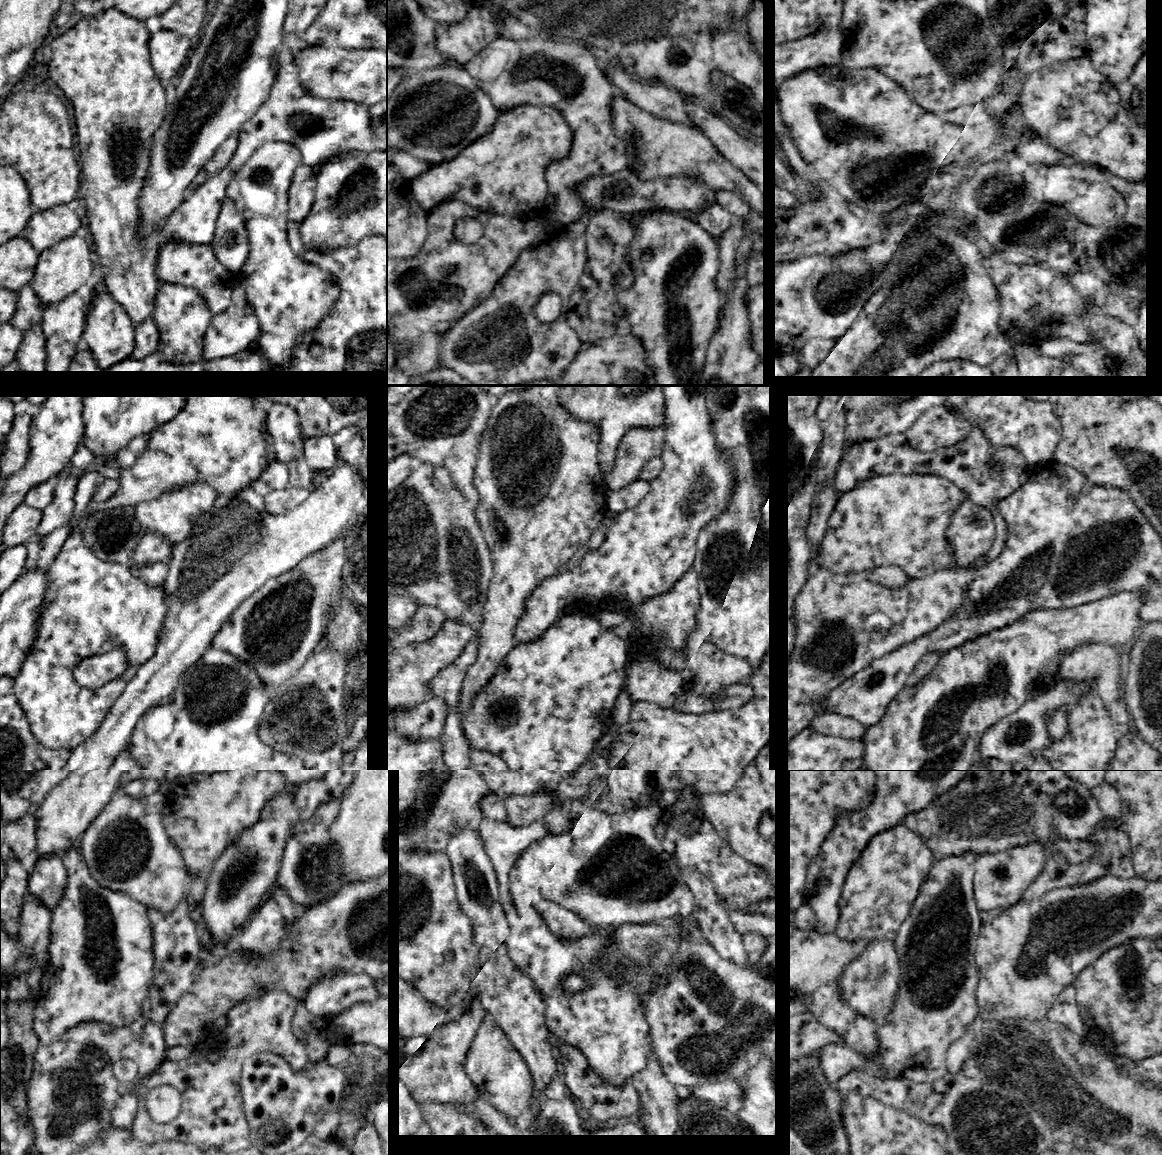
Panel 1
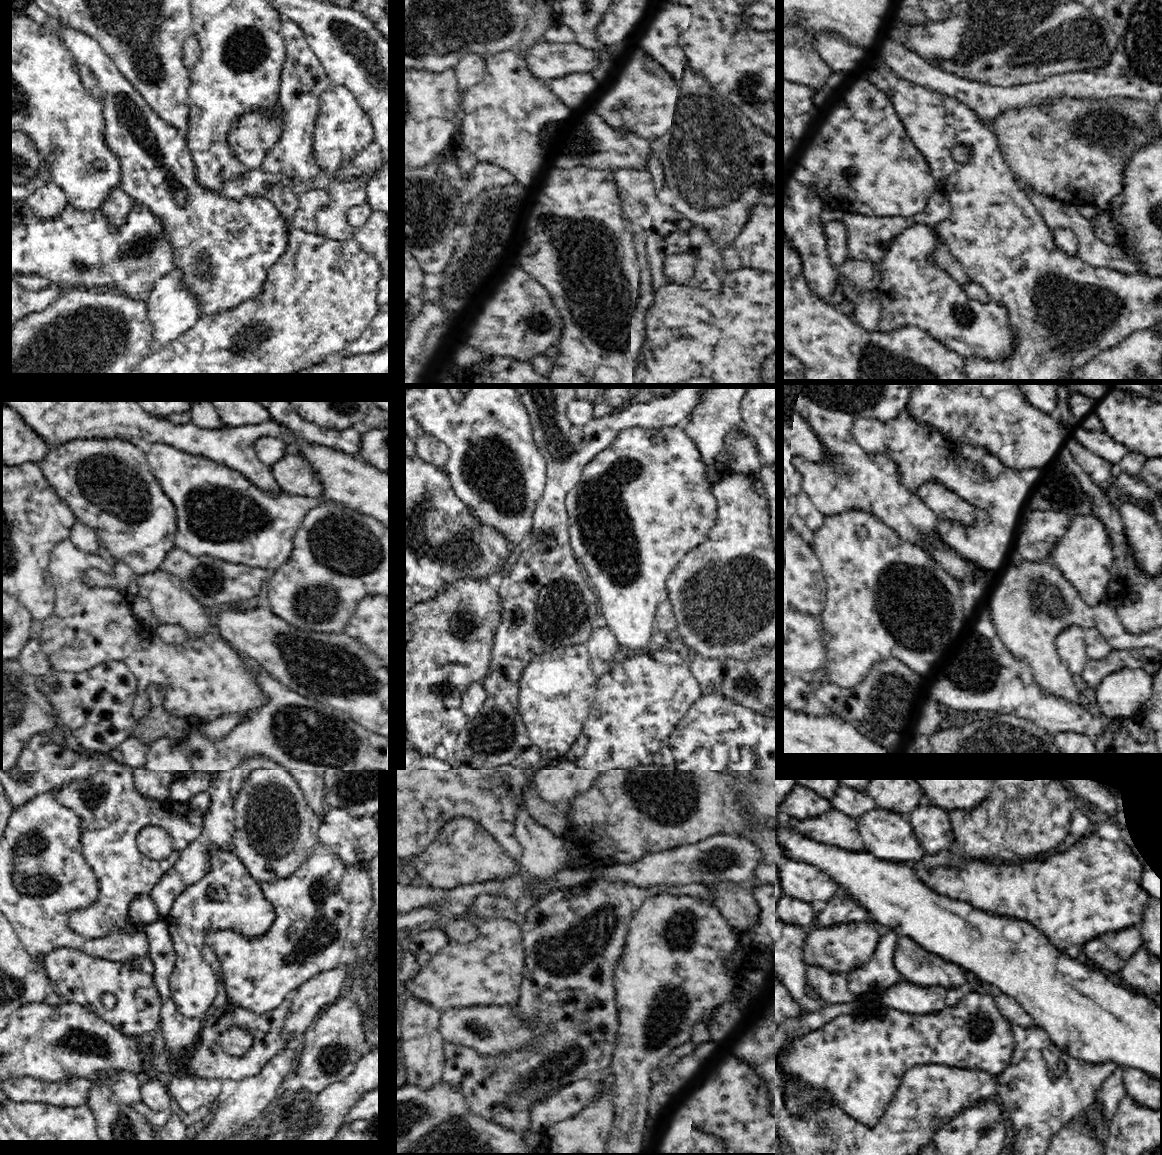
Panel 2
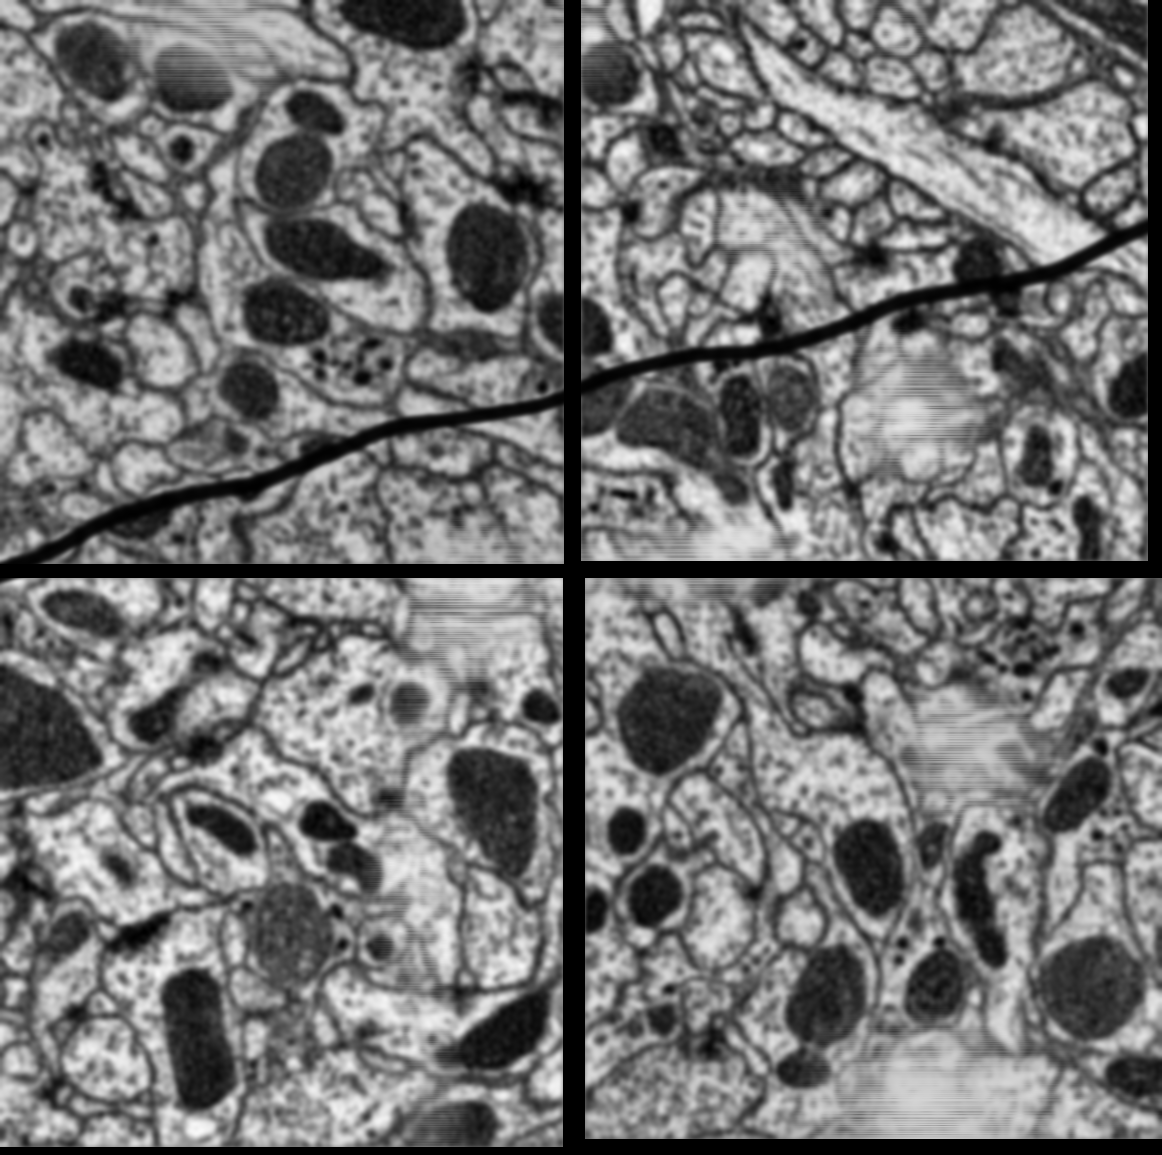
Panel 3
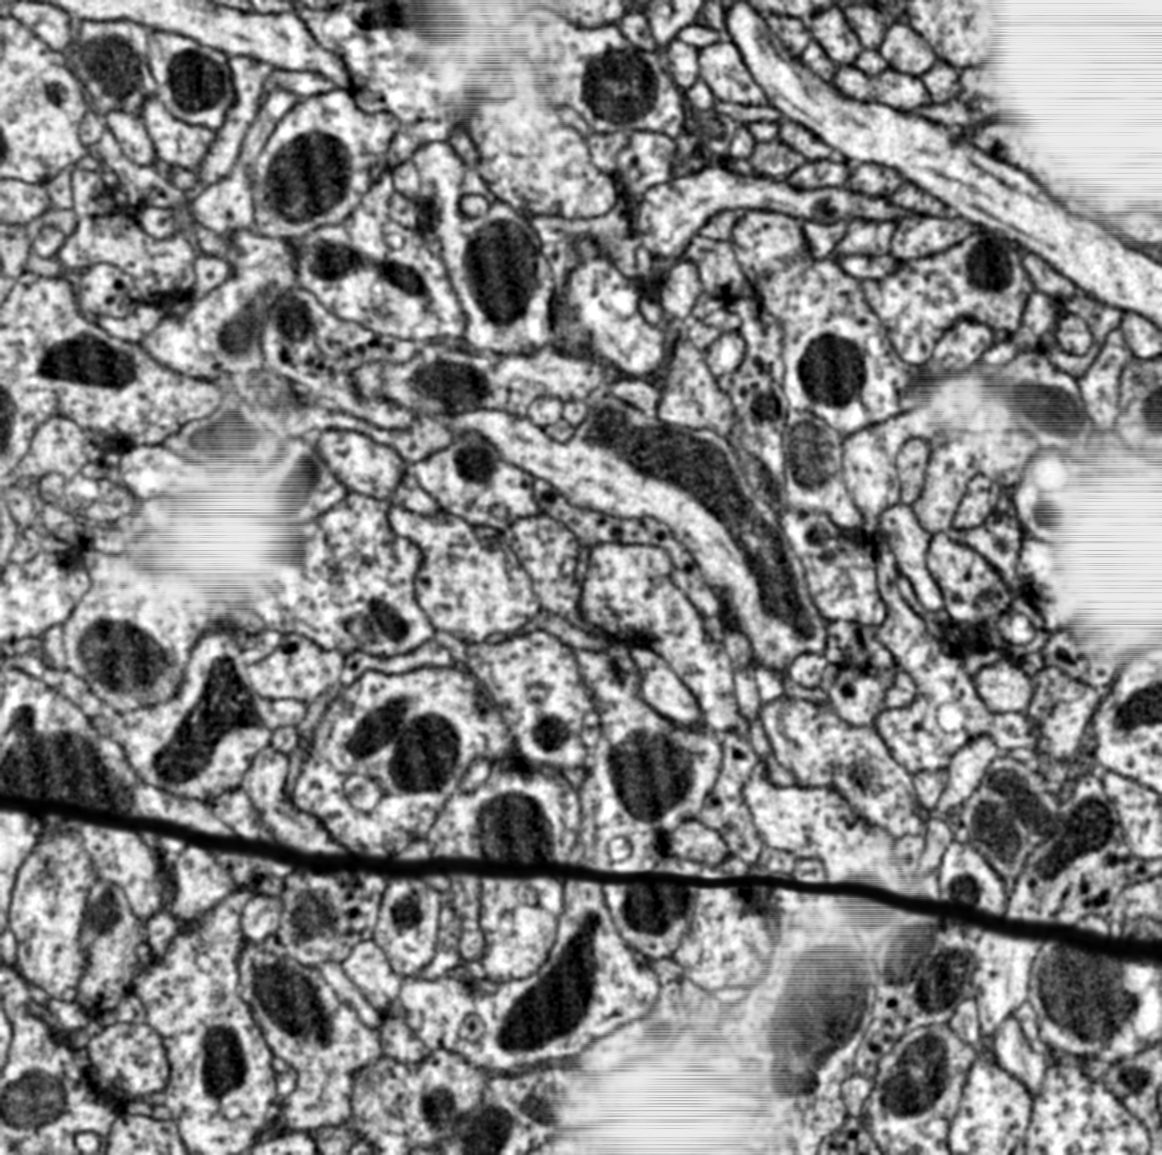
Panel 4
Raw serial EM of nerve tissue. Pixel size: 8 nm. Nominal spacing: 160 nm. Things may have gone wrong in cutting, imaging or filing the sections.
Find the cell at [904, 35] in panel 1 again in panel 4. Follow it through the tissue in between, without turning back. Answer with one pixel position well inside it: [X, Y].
[1093, 990]

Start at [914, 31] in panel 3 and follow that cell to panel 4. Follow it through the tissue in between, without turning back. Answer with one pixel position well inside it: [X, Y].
[905, 52]

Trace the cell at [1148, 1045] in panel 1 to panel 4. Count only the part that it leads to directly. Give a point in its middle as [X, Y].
[132, 1056]

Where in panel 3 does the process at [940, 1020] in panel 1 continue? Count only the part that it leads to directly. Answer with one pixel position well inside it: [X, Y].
[88, 852]

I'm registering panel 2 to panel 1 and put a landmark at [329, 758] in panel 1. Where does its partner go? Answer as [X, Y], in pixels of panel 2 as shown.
[848, 712]

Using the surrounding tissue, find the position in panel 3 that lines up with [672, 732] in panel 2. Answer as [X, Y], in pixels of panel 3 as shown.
[1042, 1112]

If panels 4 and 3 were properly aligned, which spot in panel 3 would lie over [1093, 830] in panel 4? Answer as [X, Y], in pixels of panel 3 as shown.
[1098, 790]

